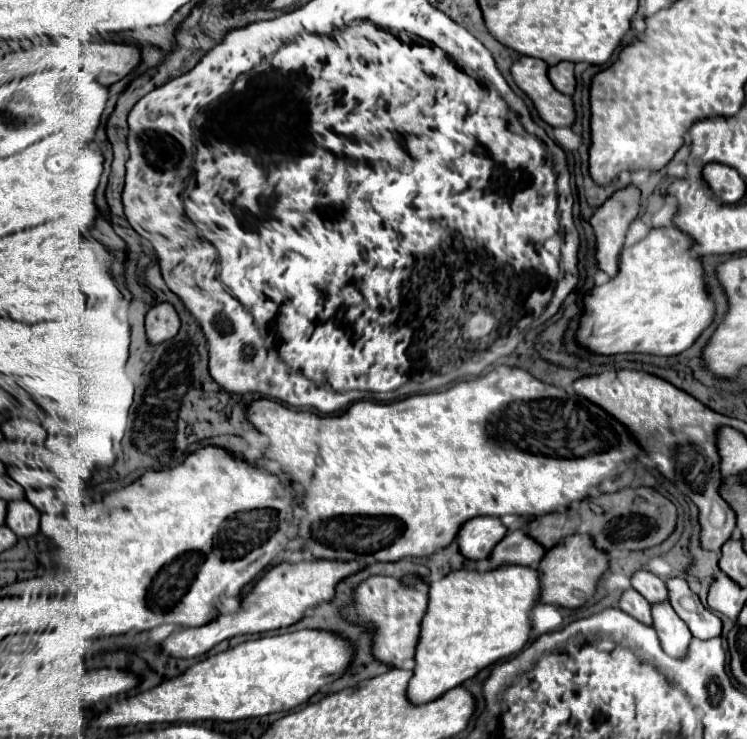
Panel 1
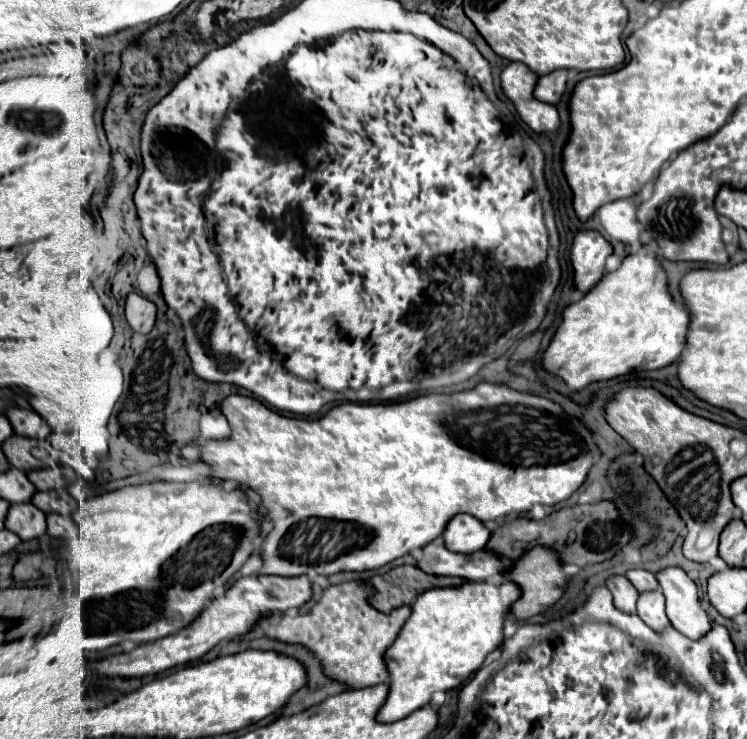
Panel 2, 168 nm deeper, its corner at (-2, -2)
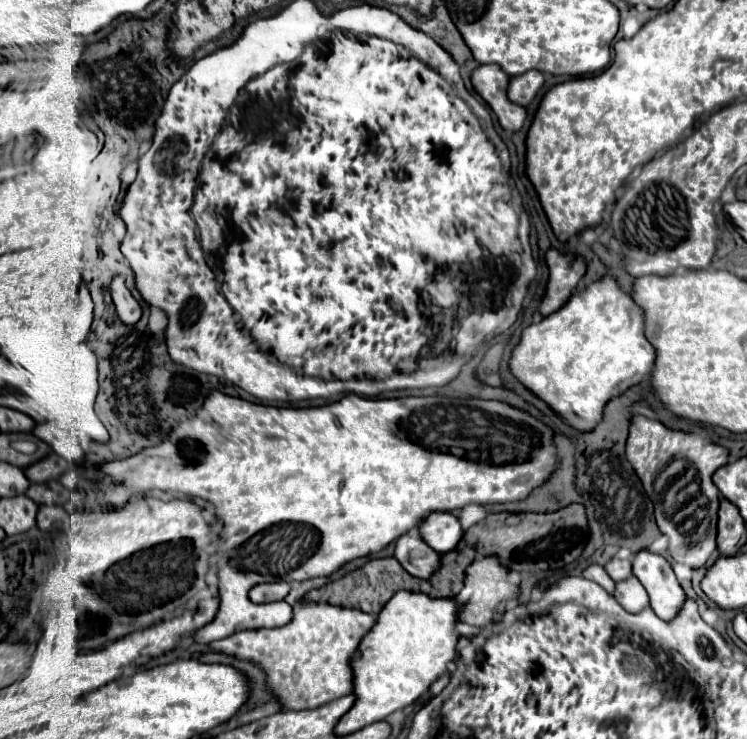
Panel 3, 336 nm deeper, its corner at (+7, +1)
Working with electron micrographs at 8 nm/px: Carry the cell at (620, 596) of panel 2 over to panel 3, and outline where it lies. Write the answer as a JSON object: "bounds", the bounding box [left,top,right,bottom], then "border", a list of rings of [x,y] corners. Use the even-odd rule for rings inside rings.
{"bounds":[582,565,614,593],"border":[[[588,565],[582,573],[582,577],[598,583],[600,587],[604,587],[608,593],[614,593],[614,581],[608,577],[608,573],[604,571],[602,565]]]}

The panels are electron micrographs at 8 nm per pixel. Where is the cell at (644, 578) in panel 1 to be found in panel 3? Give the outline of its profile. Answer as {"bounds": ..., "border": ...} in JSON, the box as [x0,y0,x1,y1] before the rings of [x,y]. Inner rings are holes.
{"bounds":[604,559,632,581],"border":[[[610,559],[606,565],[604,565],[606,573],[614,579],[614,581],[622,581],[626,577],[632,575],[632,563],[630,561],[624,561],[624,559]]]}

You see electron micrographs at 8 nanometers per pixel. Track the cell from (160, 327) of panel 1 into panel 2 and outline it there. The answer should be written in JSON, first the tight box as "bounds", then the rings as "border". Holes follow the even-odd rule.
{"bounds":[125,292,157,334],"border":[[[133,292],[127,298],[125,316],[127,316],[127,322],[131,324],[131,328],[135,332],[149,334],[155,328],[155,322],[157,322],[157,306],[151,300],[143,298],[141,294]]]}

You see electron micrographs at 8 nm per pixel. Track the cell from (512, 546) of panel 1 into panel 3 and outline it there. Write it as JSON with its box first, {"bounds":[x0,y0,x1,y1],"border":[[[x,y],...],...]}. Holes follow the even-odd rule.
{"bounds":[394,533,440,579],"border":[[[416,533],[402,535],[396,541],[394,557],[410,575],[424,579],[428,579],[432,571],[436,571],[440,565],[440,555],[434,549],[430,549]]]}

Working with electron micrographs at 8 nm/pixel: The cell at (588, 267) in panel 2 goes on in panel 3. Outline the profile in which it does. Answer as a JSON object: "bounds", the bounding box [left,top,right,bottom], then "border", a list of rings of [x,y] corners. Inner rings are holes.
{"bounds":[538,249,586,317],"border":[[[556,249],[546,251],[544,261],[548,265],[548,283],[546,283],[546,293],[542,297],[542,303],[538,305],[538,313],[546,317],[548,313],[554,313],[554,309],[562,307],[582,275],[586,273],[586,265],[580,257],[574,255],[562,255]]]}

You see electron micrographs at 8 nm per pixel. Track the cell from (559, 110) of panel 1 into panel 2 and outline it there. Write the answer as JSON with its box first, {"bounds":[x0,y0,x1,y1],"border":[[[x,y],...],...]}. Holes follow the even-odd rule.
{"bounds":[501,62,561,132],"border":[[[511,62],[501,72],[501,86],[503,92],[513,100],[519,118],[529,124],[535,132],[555,132],[561,126],[559,112],[553,104],[545,104],[541,100],[535,100],[533,90],[539,76],[535,72],[529,72],[525,64]]]}

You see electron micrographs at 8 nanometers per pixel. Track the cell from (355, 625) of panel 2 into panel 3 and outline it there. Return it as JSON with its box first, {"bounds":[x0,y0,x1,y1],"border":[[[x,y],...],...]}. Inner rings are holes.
{"bounds":[208,603,372,711],"border":[[[296,603],[294,619],[284,627],[238,631],[208,647],[236,659],[260,665],[266,671],[266,685],[286,711],[302,711],[330,703],[352,693],[350,657],[360,639],[372,629],[372,617],[356,609],[328,603]]]}

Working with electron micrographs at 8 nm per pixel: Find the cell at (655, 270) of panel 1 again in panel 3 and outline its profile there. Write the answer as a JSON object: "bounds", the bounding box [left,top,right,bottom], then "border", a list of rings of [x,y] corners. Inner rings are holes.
{"bounds":[508,277,654,433],"border":[[[610,277],[588,285],[564,307],[526,327],[508,363],[516,381],[580,433],[592,431],[602,421],[606,403],[640,383],[652,365],[654,347],[644,335],[642,311]]]}

